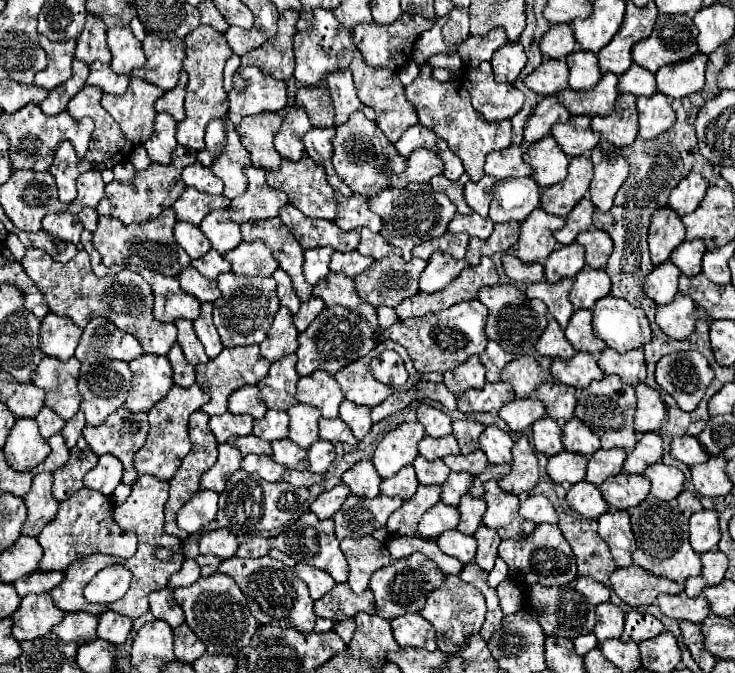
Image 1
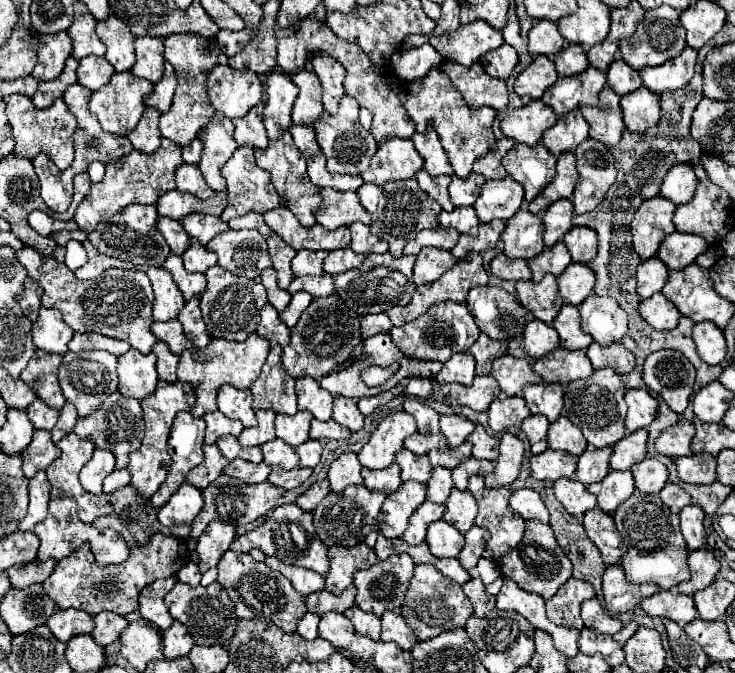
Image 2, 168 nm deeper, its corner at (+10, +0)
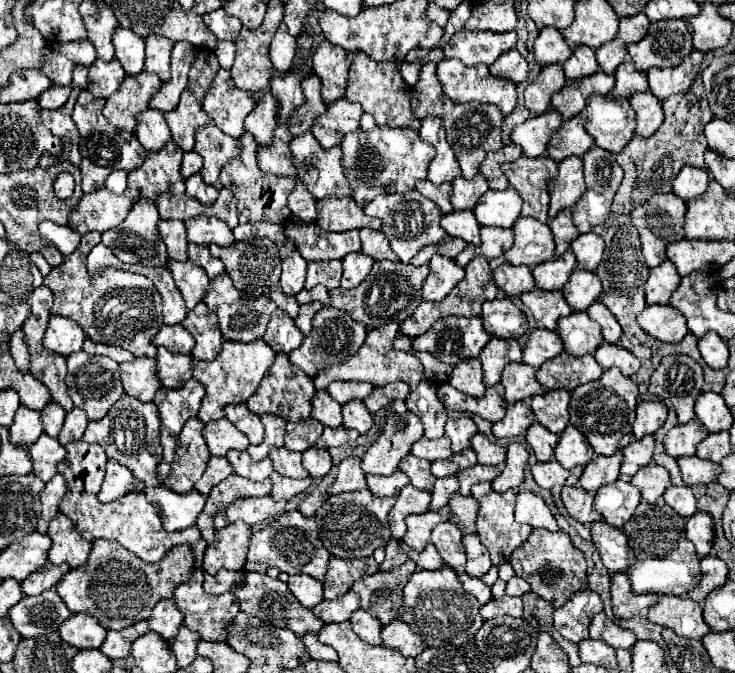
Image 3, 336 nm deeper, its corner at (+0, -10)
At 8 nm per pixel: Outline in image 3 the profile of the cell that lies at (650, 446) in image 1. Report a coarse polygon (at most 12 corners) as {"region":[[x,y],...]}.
{"region":[[654,436],[628,444],[620,472],[632,478],[652,462]]}

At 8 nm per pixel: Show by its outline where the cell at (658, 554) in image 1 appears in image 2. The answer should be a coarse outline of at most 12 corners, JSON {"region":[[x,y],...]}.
{"region":[[636,490],[614,522],[628,582],[690,578],[678,516]]}

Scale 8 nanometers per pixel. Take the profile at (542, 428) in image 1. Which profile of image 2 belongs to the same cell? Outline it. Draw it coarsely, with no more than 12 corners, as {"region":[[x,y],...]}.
{"region":[[528,416],[522,430],[532,454],[548,448],[548,420]]}

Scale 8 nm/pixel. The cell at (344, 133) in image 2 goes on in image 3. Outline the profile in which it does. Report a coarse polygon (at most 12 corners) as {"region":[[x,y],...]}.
{"region":[[342,98],[316,118],[312,134],[330,150],[360,130],[360,104]]}

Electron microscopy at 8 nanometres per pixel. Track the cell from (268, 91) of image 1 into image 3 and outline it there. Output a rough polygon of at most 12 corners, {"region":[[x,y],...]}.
{"region":[[218,70],[204,110],[230,136],[244,134],[244,118],[258,102]]}

